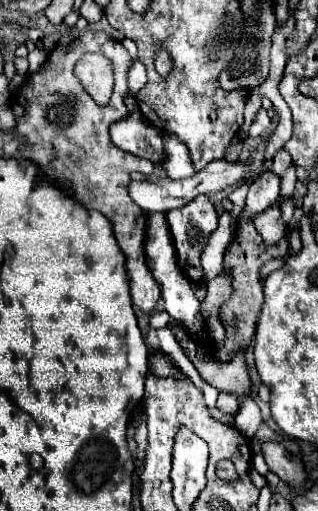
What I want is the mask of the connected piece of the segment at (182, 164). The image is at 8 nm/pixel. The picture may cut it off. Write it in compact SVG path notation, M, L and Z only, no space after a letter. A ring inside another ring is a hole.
M164 134L164 146L168 150L168 160L164 160L160 166L166 170L168 178L188 178L196 174L196 168L192 166L190 150L184 142L178 140L178 136Z

